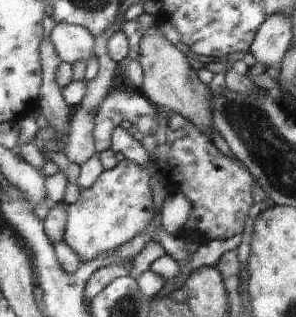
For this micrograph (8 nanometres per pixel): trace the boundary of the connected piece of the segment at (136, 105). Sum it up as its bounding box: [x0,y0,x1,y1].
[93,87,158,153]

